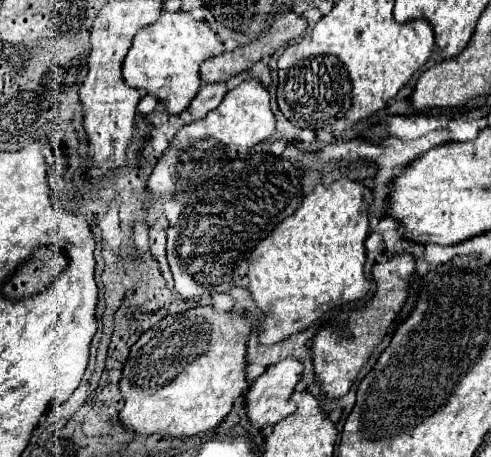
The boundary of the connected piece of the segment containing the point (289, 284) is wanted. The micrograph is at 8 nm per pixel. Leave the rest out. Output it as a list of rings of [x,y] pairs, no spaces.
[[[342,178],[334,182],[334,190],[318,184],[304,196],[300,208],[254,248],[246,276],[256,306],[266,314],[260,330],[262,344],[278,344],[310,328],[328,310],[368,296],[364,240],[370,230],[370,206],[372,192],[360,182]]]

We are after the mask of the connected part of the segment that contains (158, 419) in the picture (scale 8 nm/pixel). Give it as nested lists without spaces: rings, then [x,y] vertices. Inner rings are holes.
[[[196,306],[160,320],[130,348],[130,356],[124,364],[124,376],[120,382],[120,390],[126,400],[120,410],[122,424],[138,434],[162,436],[194,436],[218,426],[232,410],[234,400],[244,396],[250,388],[250,382],[246,380],[246,340],[250,330],[250,316],[218,312],[212,306]]]

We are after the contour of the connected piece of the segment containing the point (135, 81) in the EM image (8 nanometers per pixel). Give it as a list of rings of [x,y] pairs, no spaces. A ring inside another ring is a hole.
[[[164,12],[154,24],[144,26],[132,40],[132,48],[124,60],[122,76],[132,88],[138,88],[146,94],[156,94],[166,104],[170,114],[182,114],[188,110],[188,104],[202,86],[198,70],[200,64],[222,52],[222,40],[206,22],[196,22],[186,12]]]

